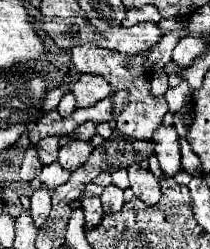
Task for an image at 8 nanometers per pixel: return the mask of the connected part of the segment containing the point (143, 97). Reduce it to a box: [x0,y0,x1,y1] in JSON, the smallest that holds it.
[70,44,168,140]

